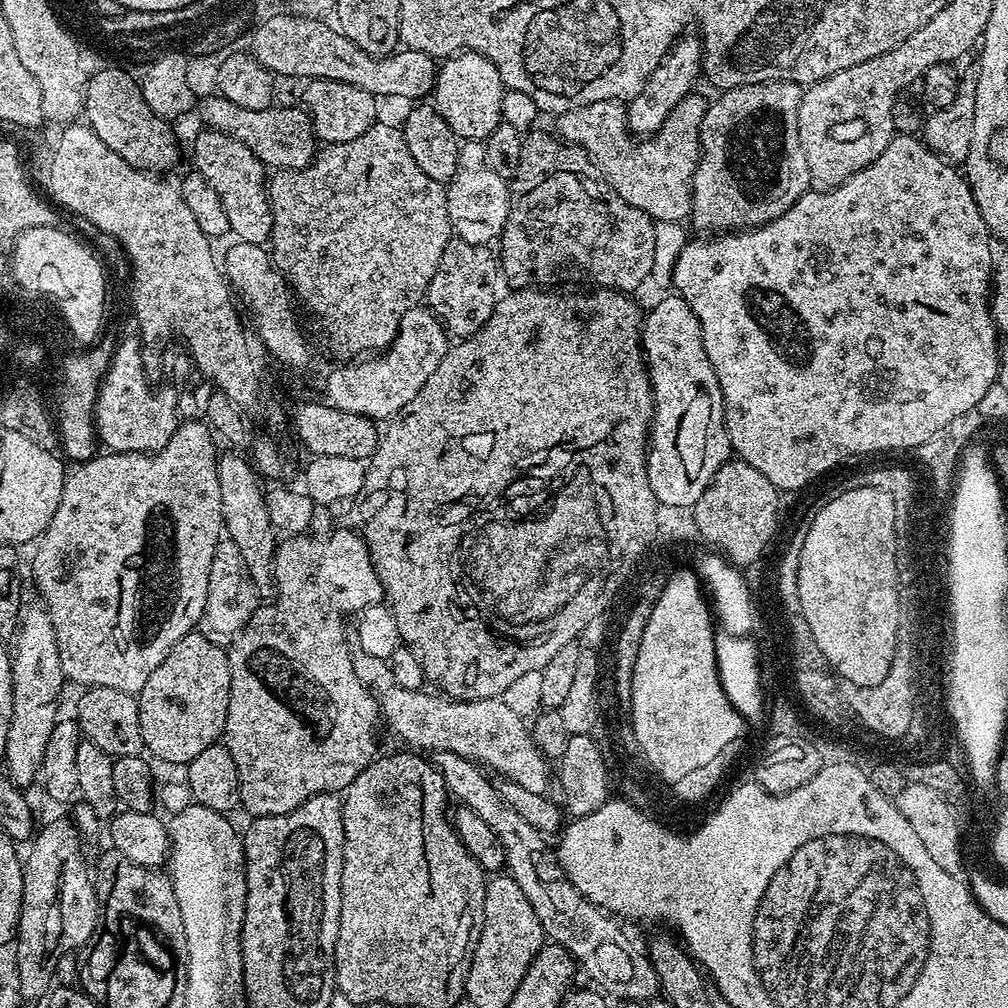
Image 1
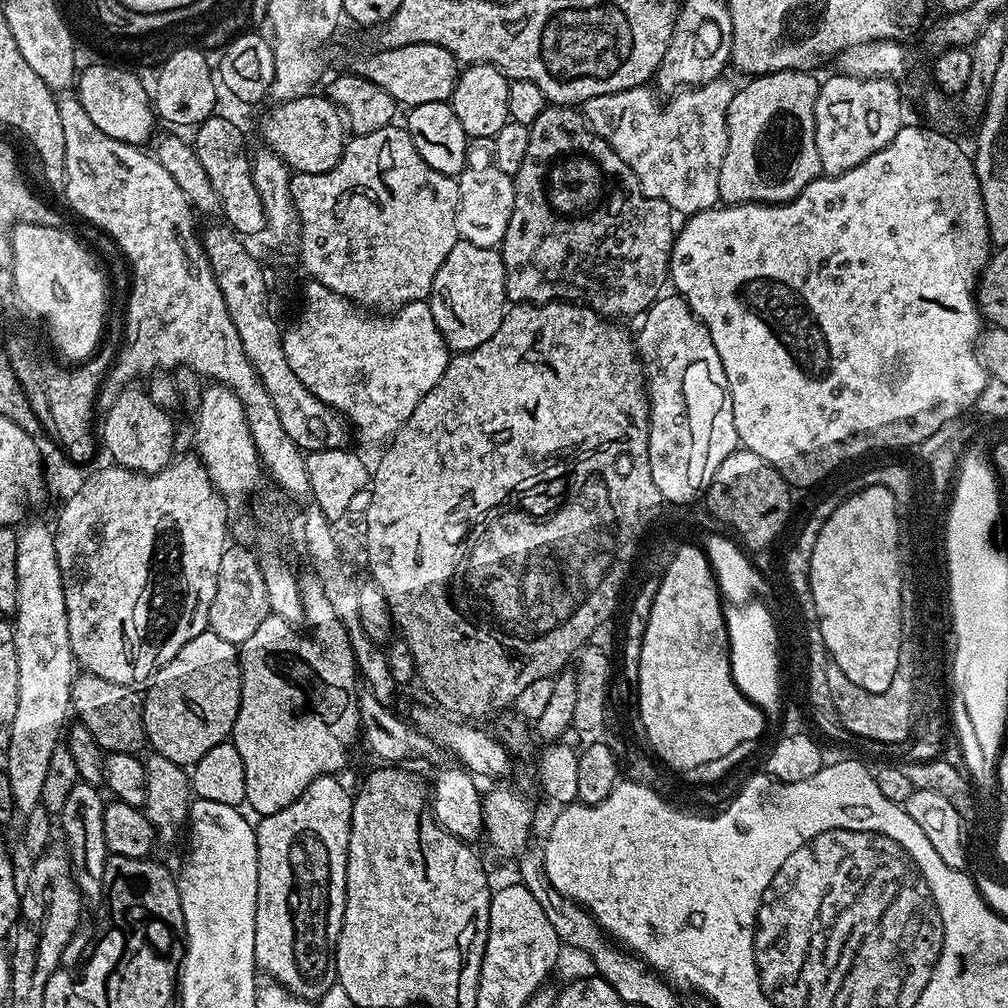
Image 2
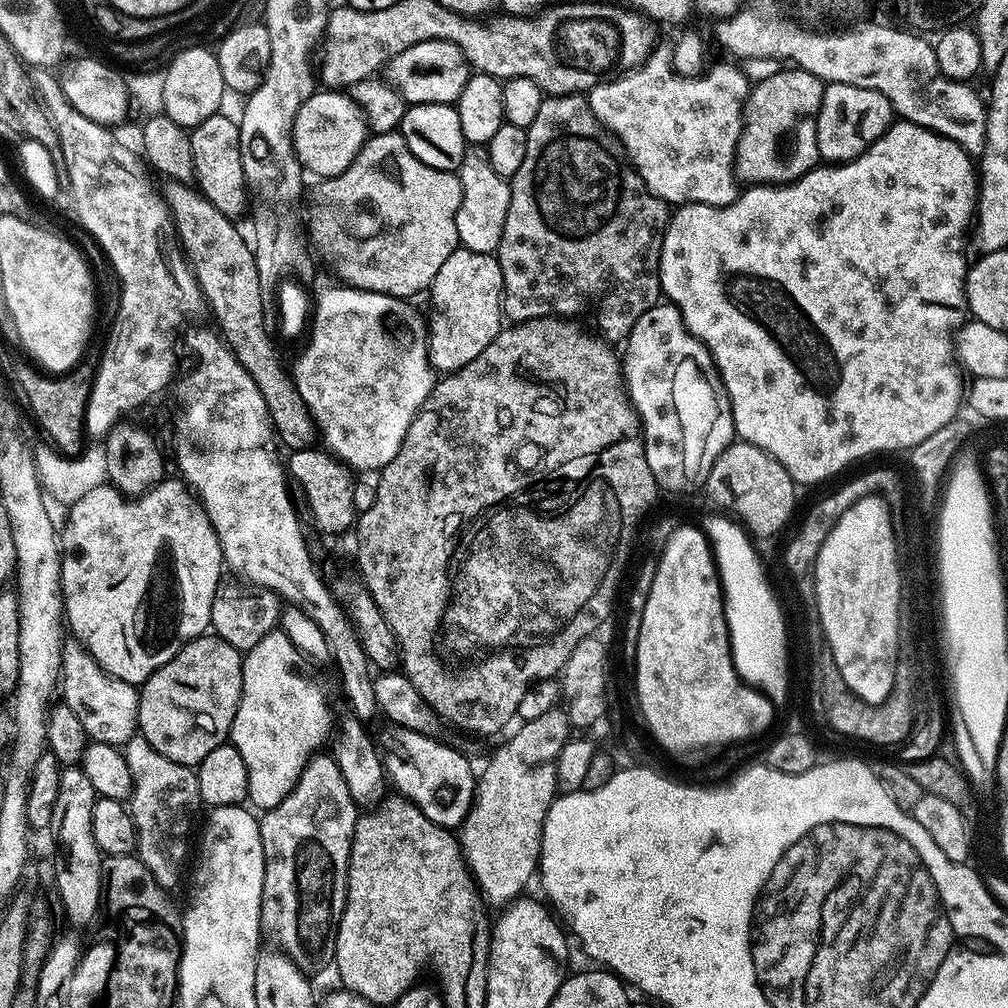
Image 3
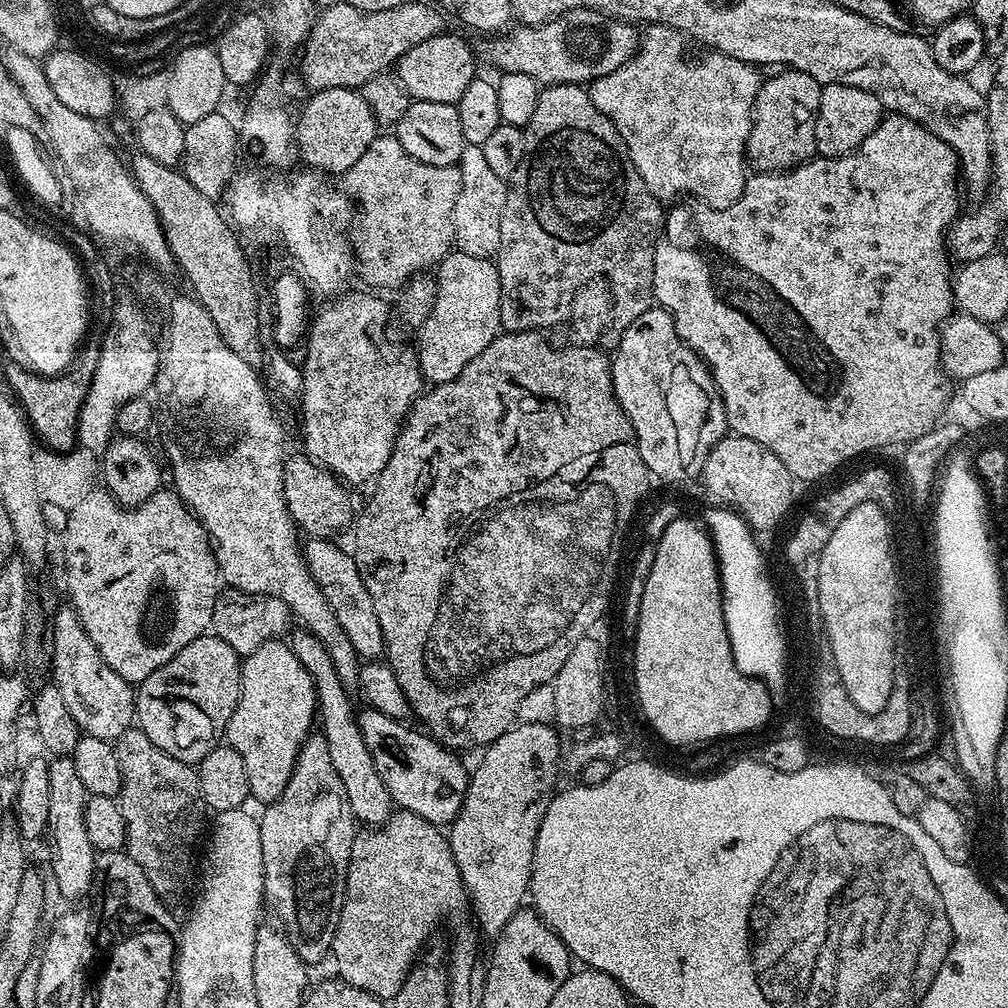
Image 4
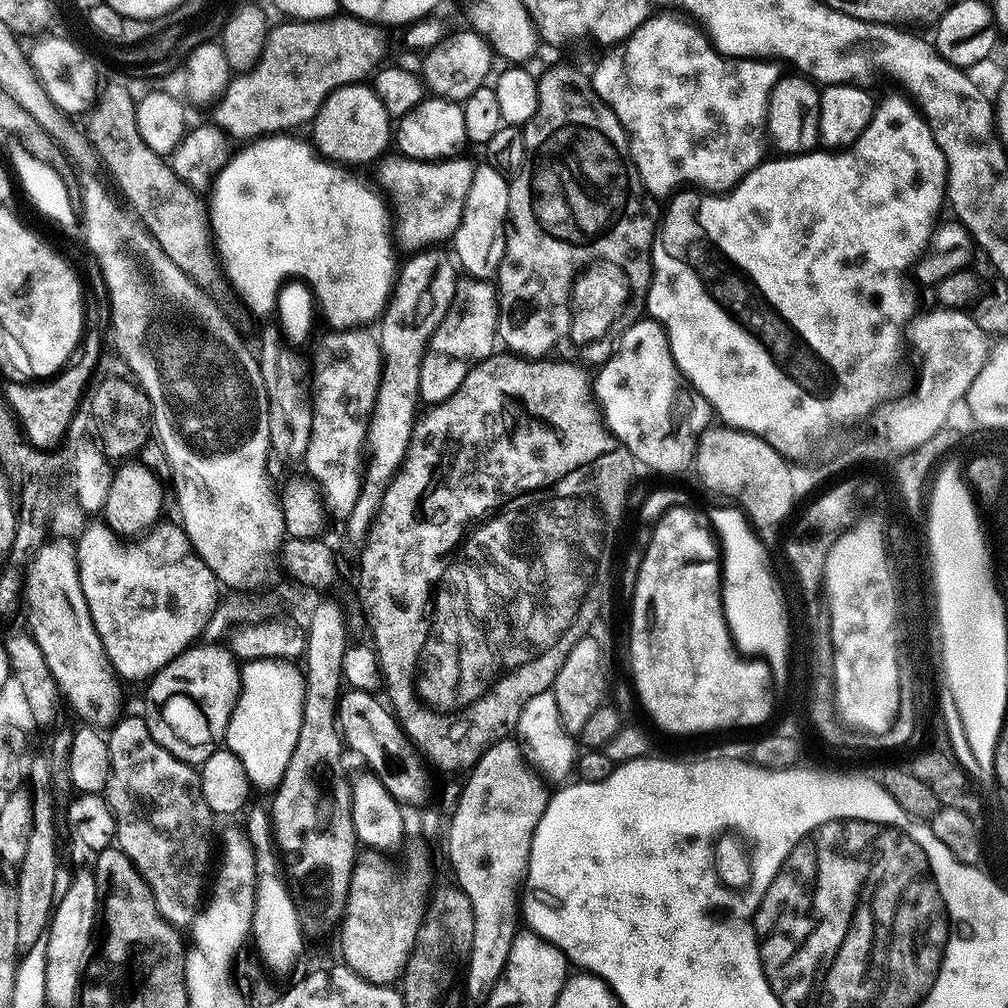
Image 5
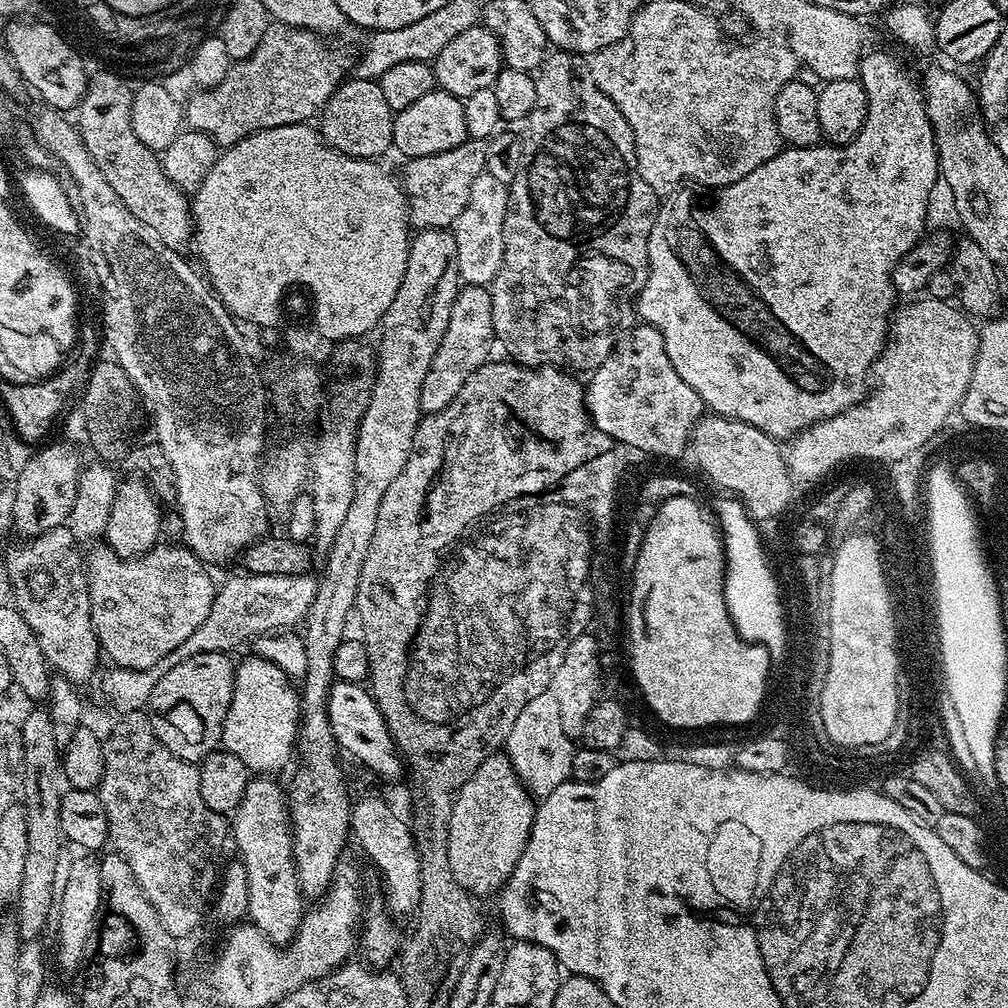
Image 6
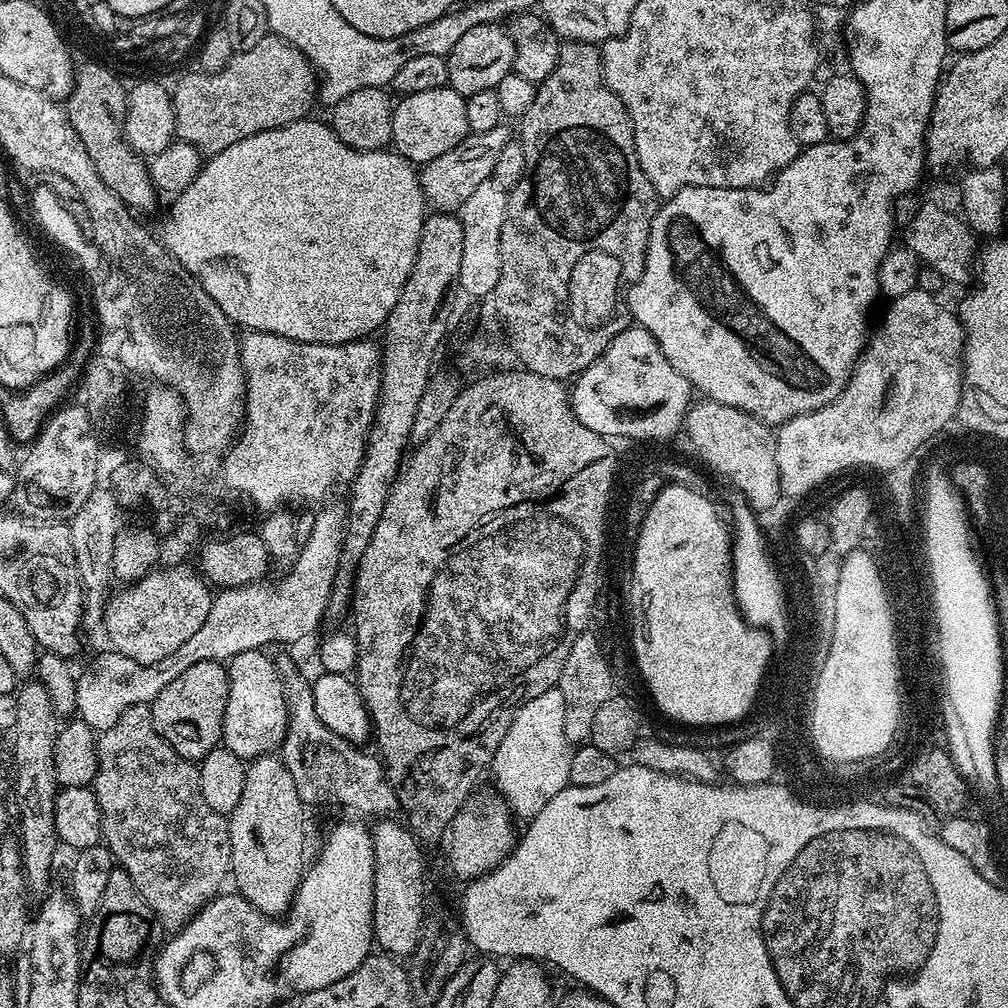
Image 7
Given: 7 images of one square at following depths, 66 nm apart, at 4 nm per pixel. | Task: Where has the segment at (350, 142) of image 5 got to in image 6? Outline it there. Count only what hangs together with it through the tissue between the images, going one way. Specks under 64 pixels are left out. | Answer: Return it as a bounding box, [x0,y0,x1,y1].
[318,78,394,160]

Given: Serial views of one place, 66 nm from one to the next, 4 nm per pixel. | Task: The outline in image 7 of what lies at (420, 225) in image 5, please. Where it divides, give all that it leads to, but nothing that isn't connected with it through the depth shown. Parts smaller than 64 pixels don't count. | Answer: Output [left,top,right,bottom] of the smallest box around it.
[419,122,514,213]

